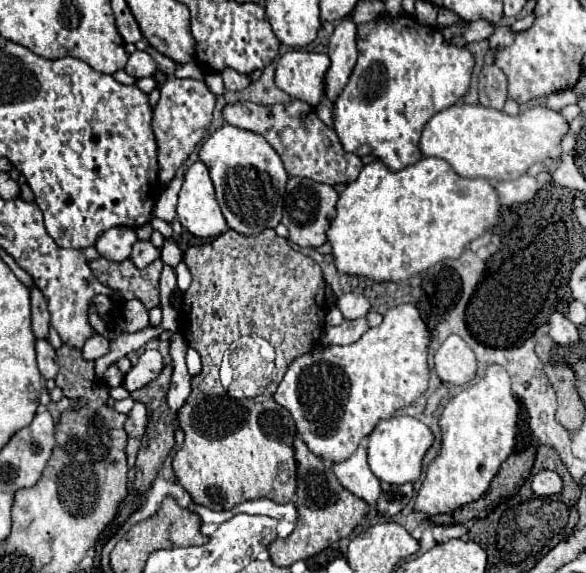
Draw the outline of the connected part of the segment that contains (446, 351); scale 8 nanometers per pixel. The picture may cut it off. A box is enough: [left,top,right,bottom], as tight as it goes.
[433,335,477,385]

